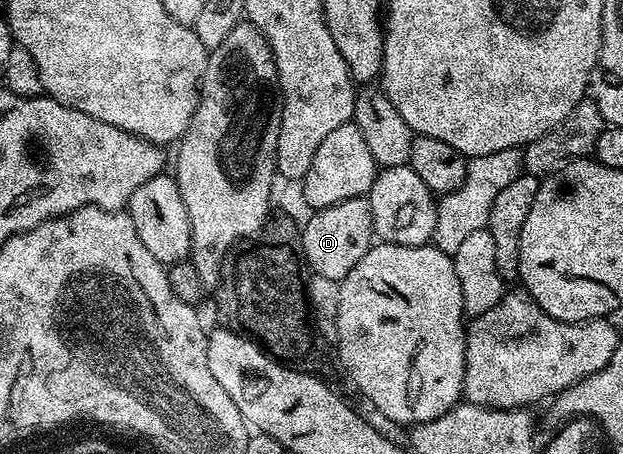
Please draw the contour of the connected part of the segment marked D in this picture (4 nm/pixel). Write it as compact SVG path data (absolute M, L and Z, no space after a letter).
M367 197L351 198L350 200L342 200L333 206L327 206L321 210L313 210L307 215L308 223L303 223L300 232L300 252L303 261L306 263L307 269L312 274L318 276L326 276L326 280L334 280L341 282L348 275L350 268L354 268L354 264L358 264L358 260L362 260L362 256L366 256L368 249L374 245L374 231L372 229L372 213L370 212L370 204Z

